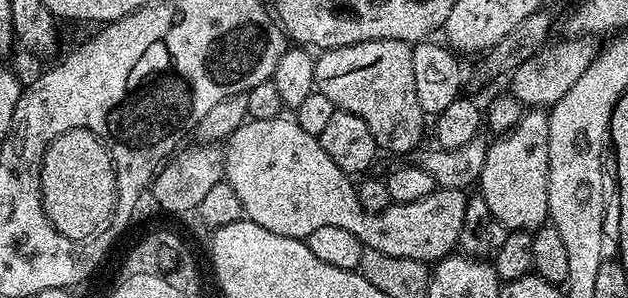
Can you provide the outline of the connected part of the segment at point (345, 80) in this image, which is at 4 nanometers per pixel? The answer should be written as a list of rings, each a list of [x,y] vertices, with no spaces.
[[[384,39],[322,50],[315,57],[315,88],[326,95],[336,109],[361,115],[380,150],[410,155],[424,144],[425,114],[417,100],[410,44]]]

